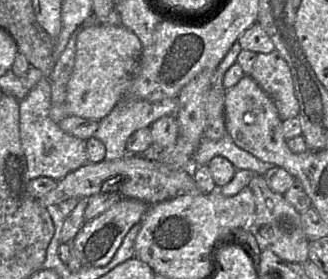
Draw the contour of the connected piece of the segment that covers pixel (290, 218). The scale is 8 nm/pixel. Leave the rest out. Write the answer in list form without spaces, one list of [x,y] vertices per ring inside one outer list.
[[[256,174],[248,184],[254,194],[256,214],[250,231],[261,250],[269,250],[287,262],[302,263],[309,259],[309,239],[306,237],[301,213],[282,194],[272,191],[263,176]]]

